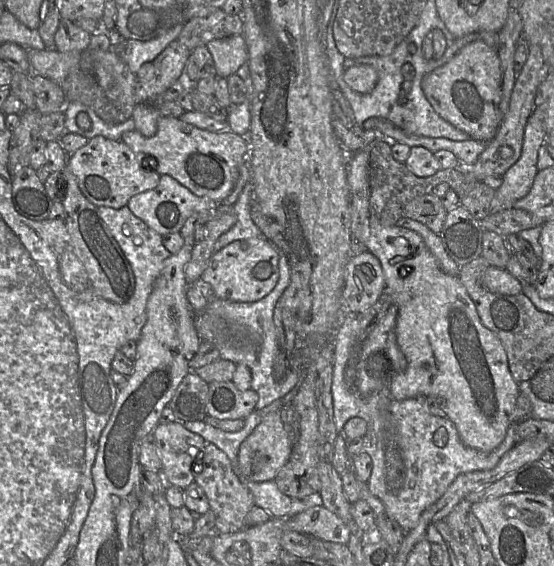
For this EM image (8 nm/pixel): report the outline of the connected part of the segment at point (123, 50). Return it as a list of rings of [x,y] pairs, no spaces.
[[[176,25],[164,34],[147,41],[122,40],[119,35],[111,39],[111,49],[114,50],[136,74],[145,62],[152,62],[170,42],[178,39],[183,25]]]

